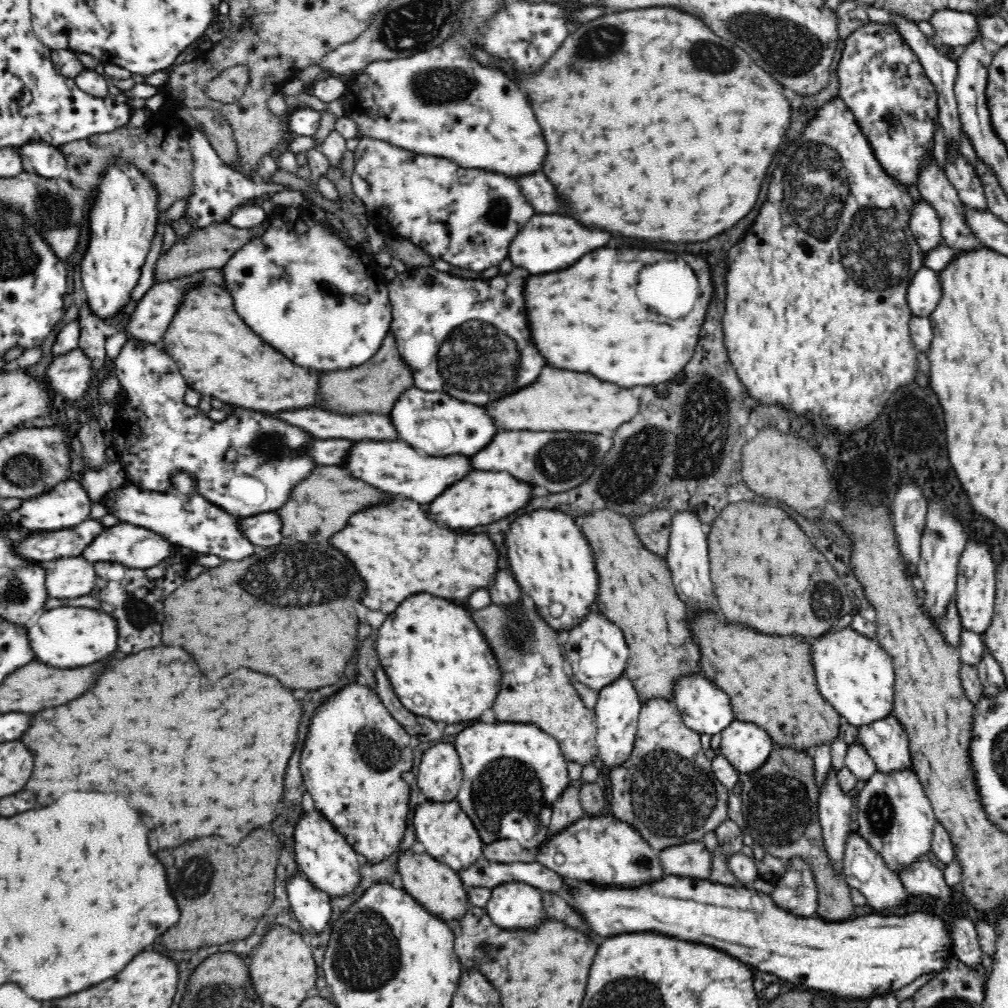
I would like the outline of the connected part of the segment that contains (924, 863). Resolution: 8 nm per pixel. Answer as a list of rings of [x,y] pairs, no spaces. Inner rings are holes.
[[[926,856],[916,860],[912,868],[904,870],[900,880],[910,895],[930,894],[945,899],[948,906],[952,904],[952,890],[944,883],[943,872],[932,865]]]

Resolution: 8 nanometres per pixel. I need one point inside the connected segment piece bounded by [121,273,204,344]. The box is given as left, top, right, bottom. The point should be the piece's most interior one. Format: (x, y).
(155, 312)

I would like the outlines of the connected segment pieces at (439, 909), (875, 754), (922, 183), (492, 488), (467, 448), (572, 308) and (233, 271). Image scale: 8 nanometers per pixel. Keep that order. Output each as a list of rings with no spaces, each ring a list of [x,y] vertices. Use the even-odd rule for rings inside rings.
[[[408,850],[398,860],[398,872],[403,881],[404,891],[430,914],[446,923],[462,920],[462,916],[466,916],[471,906],[468,900],[468,888],[463,884],[460,875],[442,861],[428,856],[427,853],[418,854]]]
[[[894,715],[885,720],[858,727],[857,743],[874,761],[880,774],[898,774],[911,768],[909,739]]]
[[[933,155],[928,156],[926,160],[926,168],[920,174],[917,188],[920,192],[922,202],[926,203],[928,207],[932,207],[940,219],[941,235],[943,243],[958,252],[975,252],[980,248],[987,248],[978,237],[971,231],[967,224],[967,217],[965,216],[965,206],[960,201],[954,185],[947,179],[947,175],[942,173],[933,163]]]
[[[472,472],[454,488],[448,488],[438,500],[430,504],[430,514],[434,514],[436,520],[446,522],[452,528],[474,528],[474,526],[486,526],[498,520],[508,518],[510,514],[522,510],[528,506],[528,502],[534,500],[532,486],[528,482],[516,480],[514,476],[506,472]]]
[[[415,386],[398,398],[392,410],[392,420],[402,440],[406,440],[418,452],[428,452],[430,456],[444,456],[454,452],[478,454],[498,434],[494,418],[484,408],[454,400],[444,391],[426,392]]]
[[[624,246],[624,248],[598,248],[596,252],[582,256],[582,260],[578,260],[574,266],[566,270],[532,276],[526,284],[526,306],[528,306],[528,316],[532,322],[536,346],[548,358],[552,366],[564,368],[564,370],[580,370],[580,372],[588,370],[608,382],[616,382],[618,386],[632,388],[642,384],[644,386],[662,384],[670,378],[675,380],[678,372],[683,371],[696,350],[699,340],[698,332],[702,328],[710,300],[714,296],[712,292],[714,292],[712,266],[708,264],[706,258],[694,256],[694,254],[674,254],[674,252],[664,254],[660,250],[656,250],[654,254],[652,250]],[[676,258],[686,260],[692,272],[696,274],[700,282],[700,296],[696,298],[688,314],[672,320],[672,316],[664,314],[658,306],[644,308],[638,282],[640,282],[640,274],[644,270],[650,270],[650,266],[660,264],[662,260],[676,260]]]
[[[309,206],[308,209],[301,212],[303,222],[286,222],[288,218],[281,215],[281,210],[276,211],[276,216],[272,215],[272,227],[264,232],[260,238],[254,238],[252,242],[248,242],[246,246],[233,255],[232,262],[224,265],[221,271],[227,280],[228,292],[232,295],[234,307],[238,311],[238,316],[260,336],[264,338],[268,344],[272,344],[274,348],[278,348],[286,358],[290,358],[292,362],[300,364],[300,366],[308,366],[308,368],[316,368],[316,370],[324,370],[324,372],[347,369],[365,363],[374,353],[381,347],[382,341],[386,333],[390,330],[392,323],[392,311],[389,304],[389,291],[387,284],[389,283],[383,278],[383,269],[374,262],[372,257],[364,249],[350,249],[346,246],[341,238],[331,234],[331,231],[324,229],[322,225],[314,221],[313,210]]]

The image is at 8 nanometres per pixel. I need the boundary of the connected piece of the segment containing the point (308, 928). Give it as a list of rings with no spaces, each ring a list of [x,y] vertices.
[[[292,876],[286,884],[291,910],[295,919],[303,926],[305,933],[312,936],[320,936],[324,930],[329,931],[332,907],[330,906],[330,897],[321,890],[314,888],[304,876]]]

